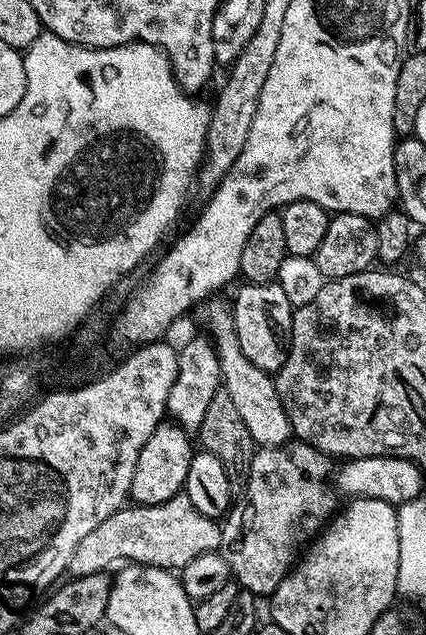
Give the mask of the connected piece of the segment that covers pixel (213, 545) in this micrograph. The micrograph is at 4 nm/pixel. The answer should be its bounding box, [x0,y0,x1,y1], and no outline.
[67,493,220,579]

